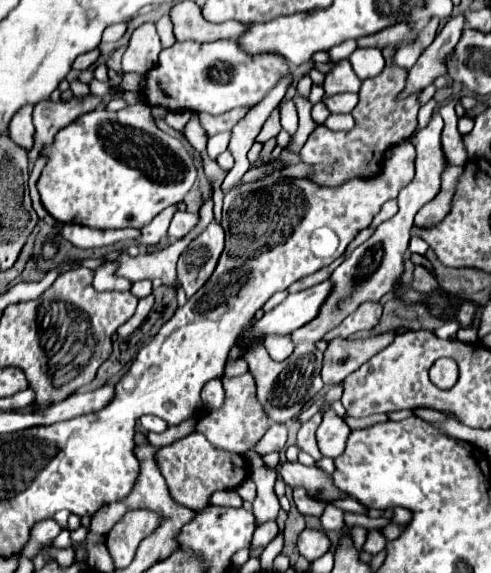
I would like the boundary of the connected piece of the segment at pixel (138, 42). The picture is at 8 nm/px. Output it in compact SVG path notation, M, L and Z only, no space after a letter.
M153 23L139 25L131 39L129 47L123 55L123 69L113 78L113 87L119 85L125 73L141 73L145 75L155 67L155 61L161 53L161 41Z

